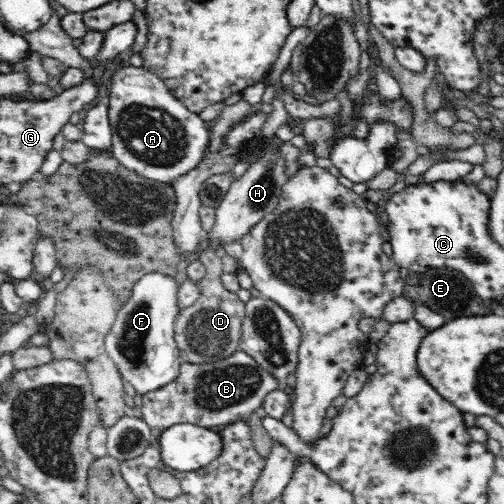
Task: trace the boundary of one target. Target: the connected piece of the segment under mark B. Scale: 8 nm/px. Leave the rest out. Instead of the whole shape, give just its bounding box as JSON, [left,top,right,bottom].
[142,350,282,430]

